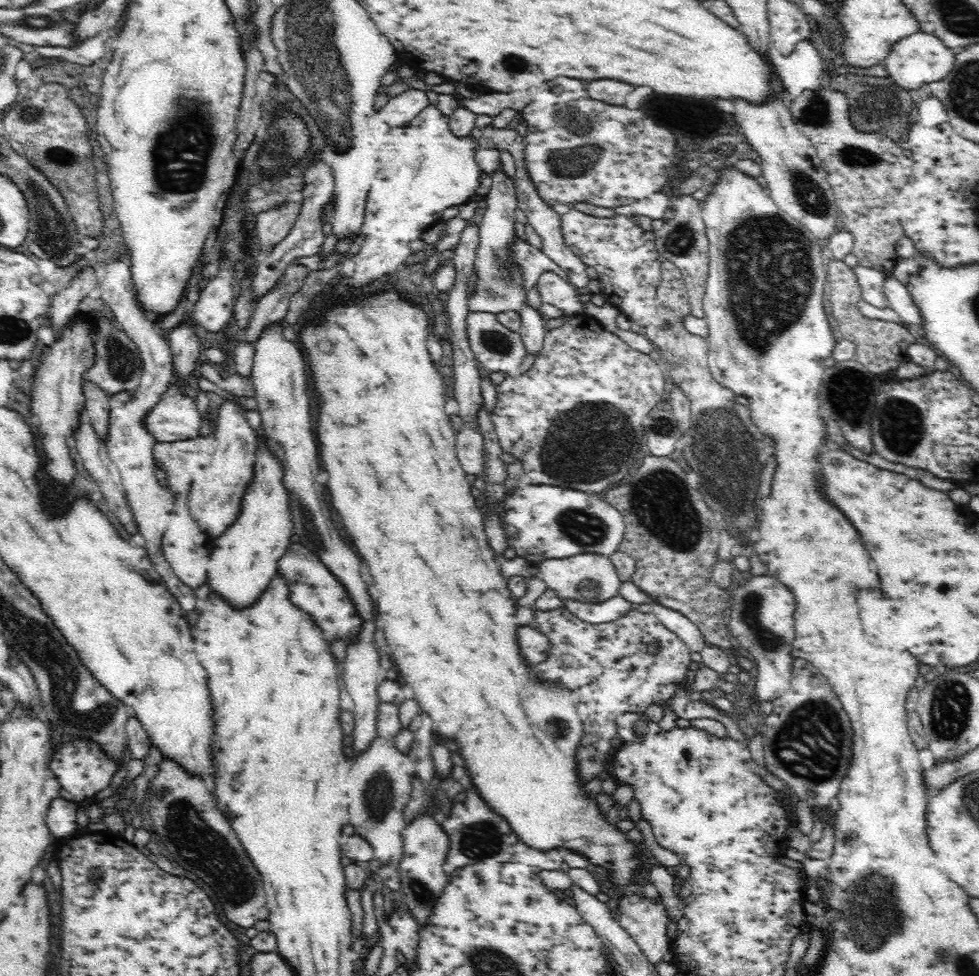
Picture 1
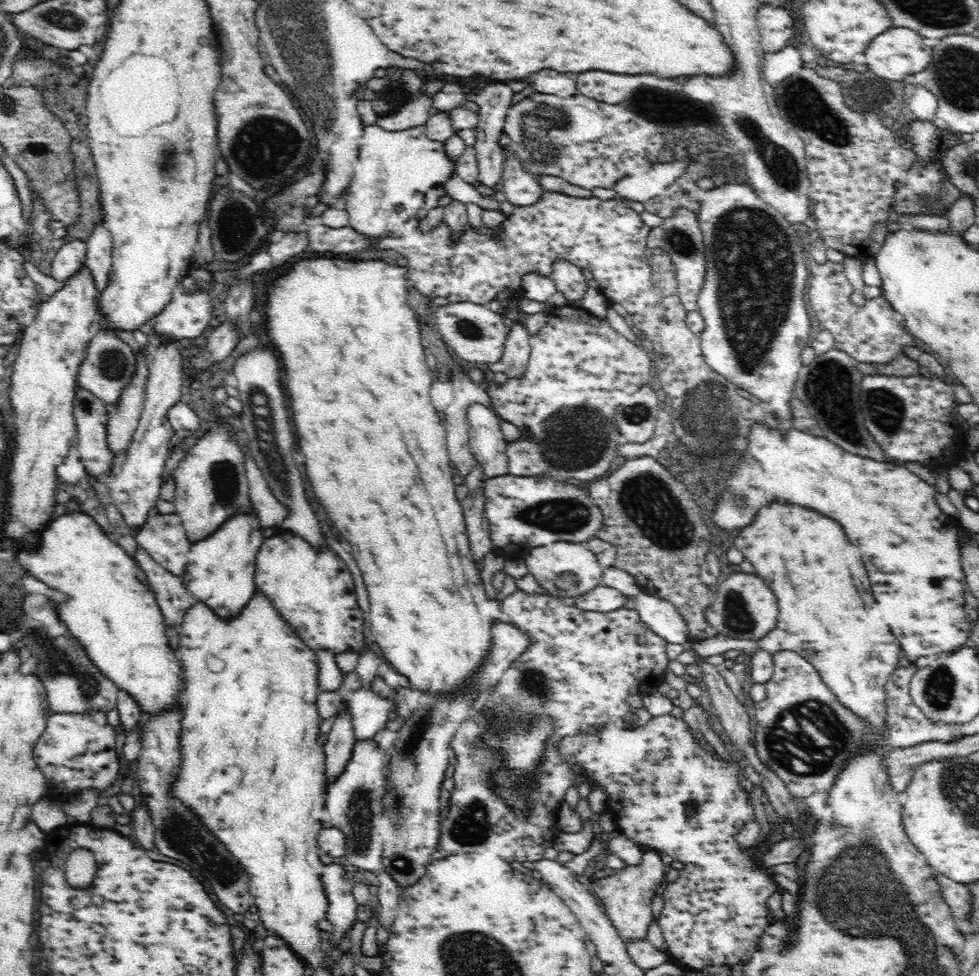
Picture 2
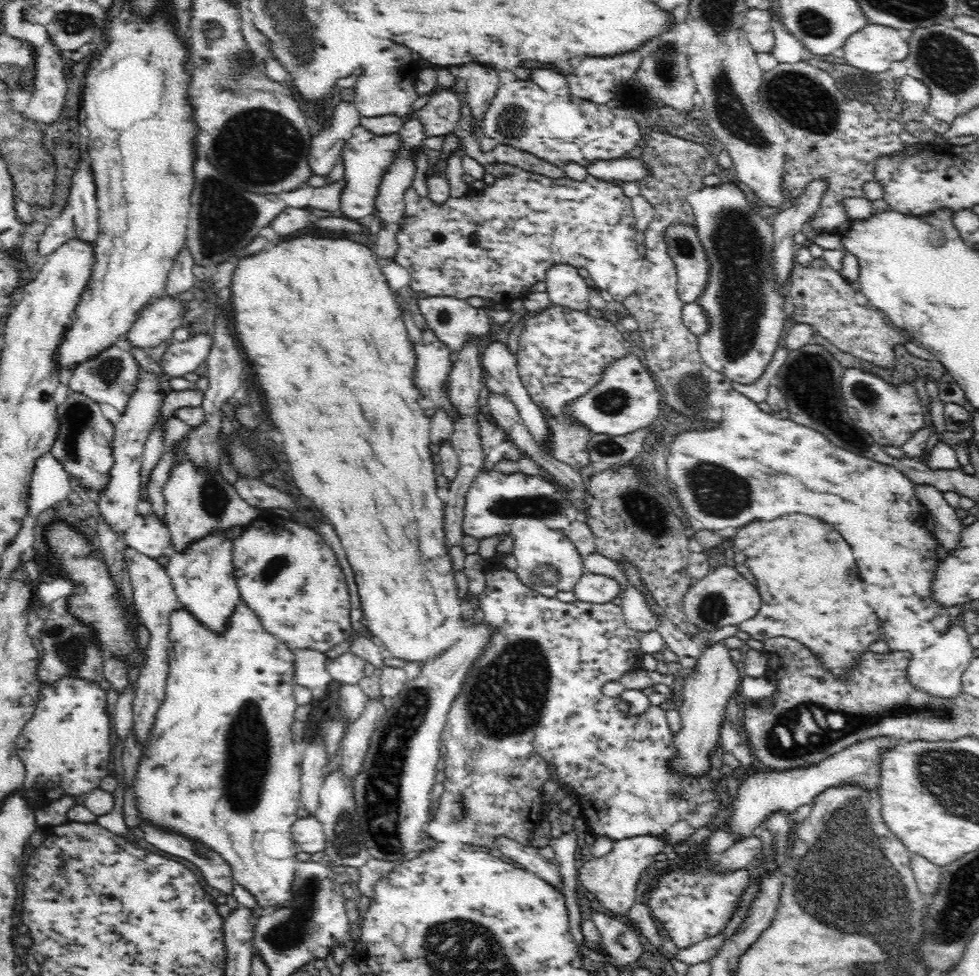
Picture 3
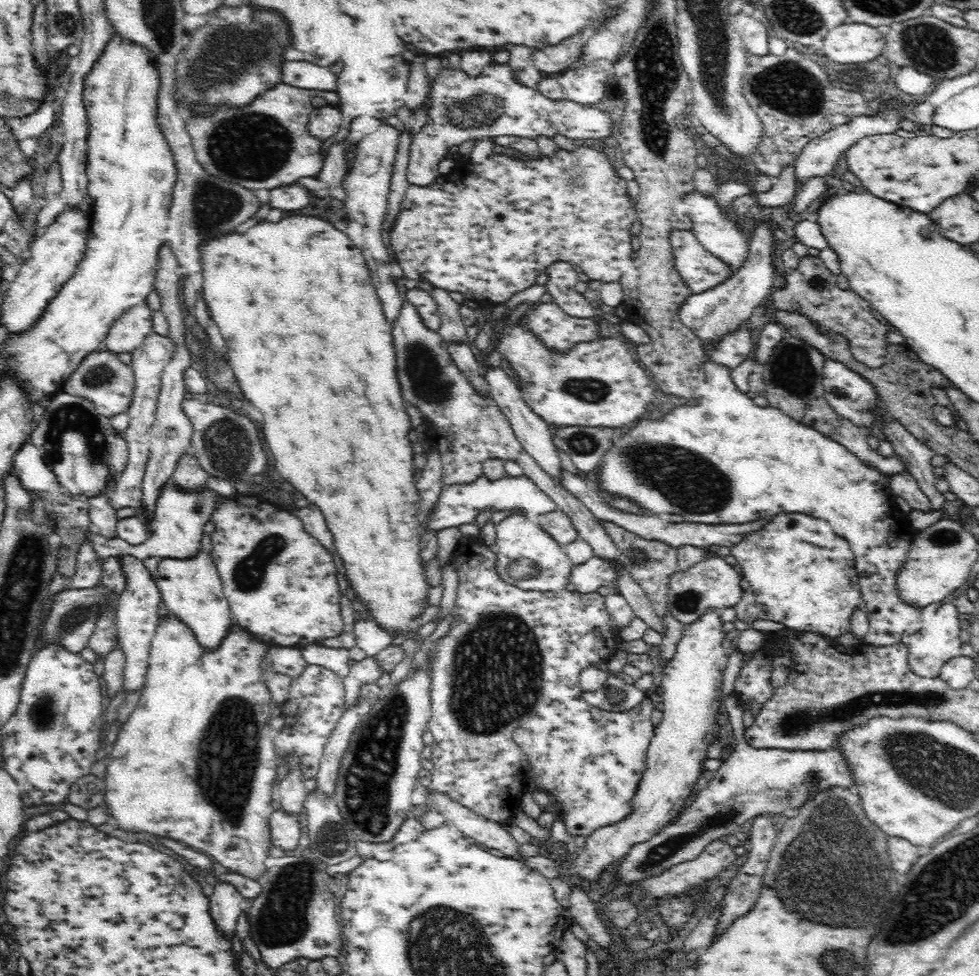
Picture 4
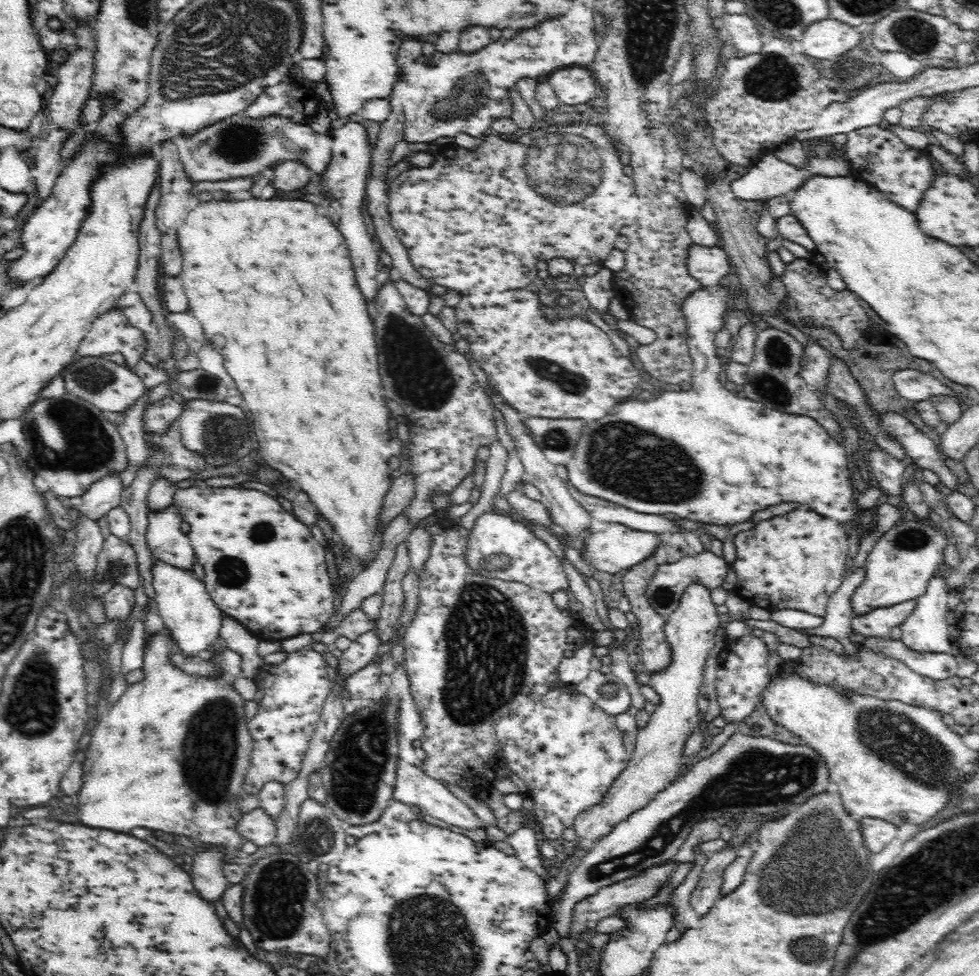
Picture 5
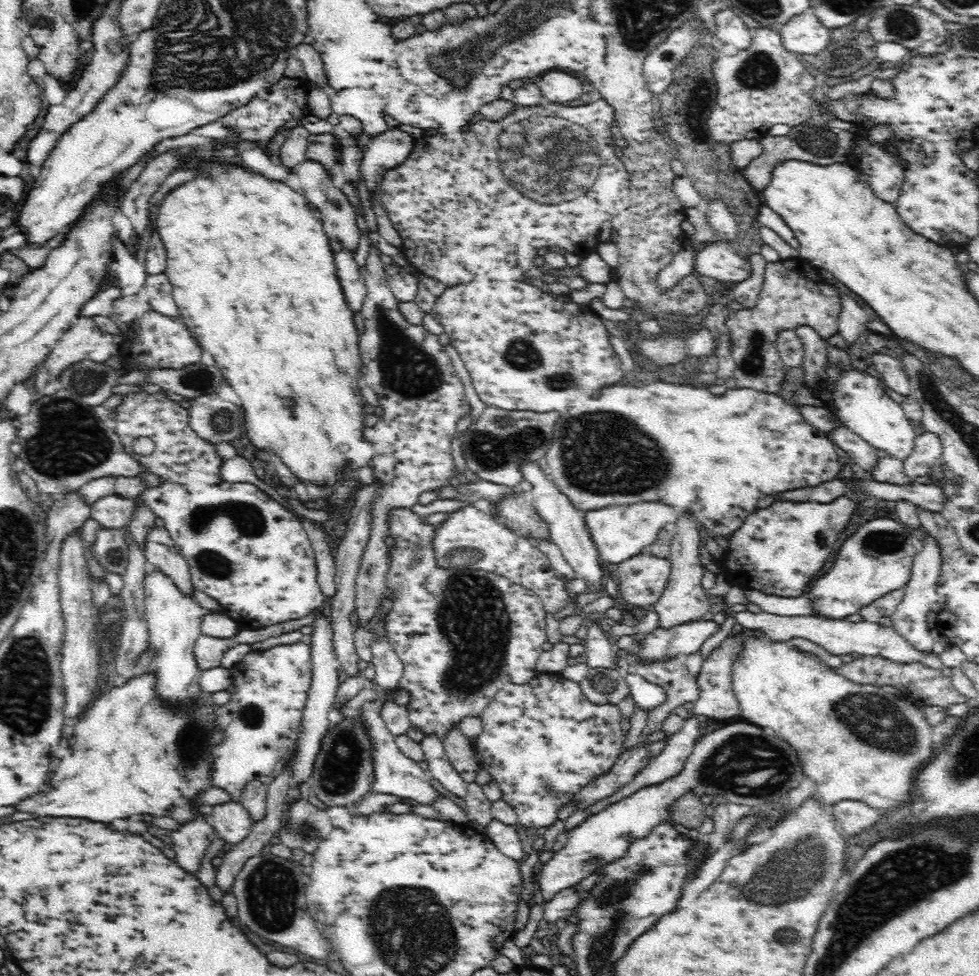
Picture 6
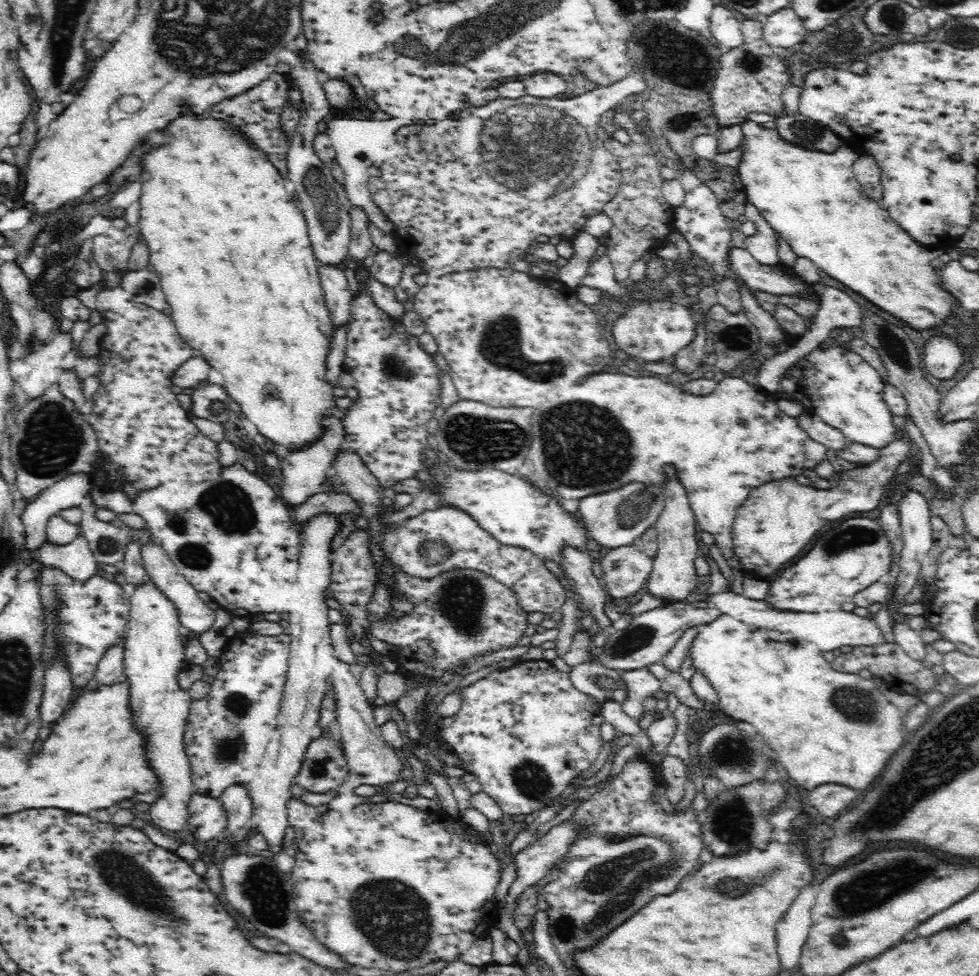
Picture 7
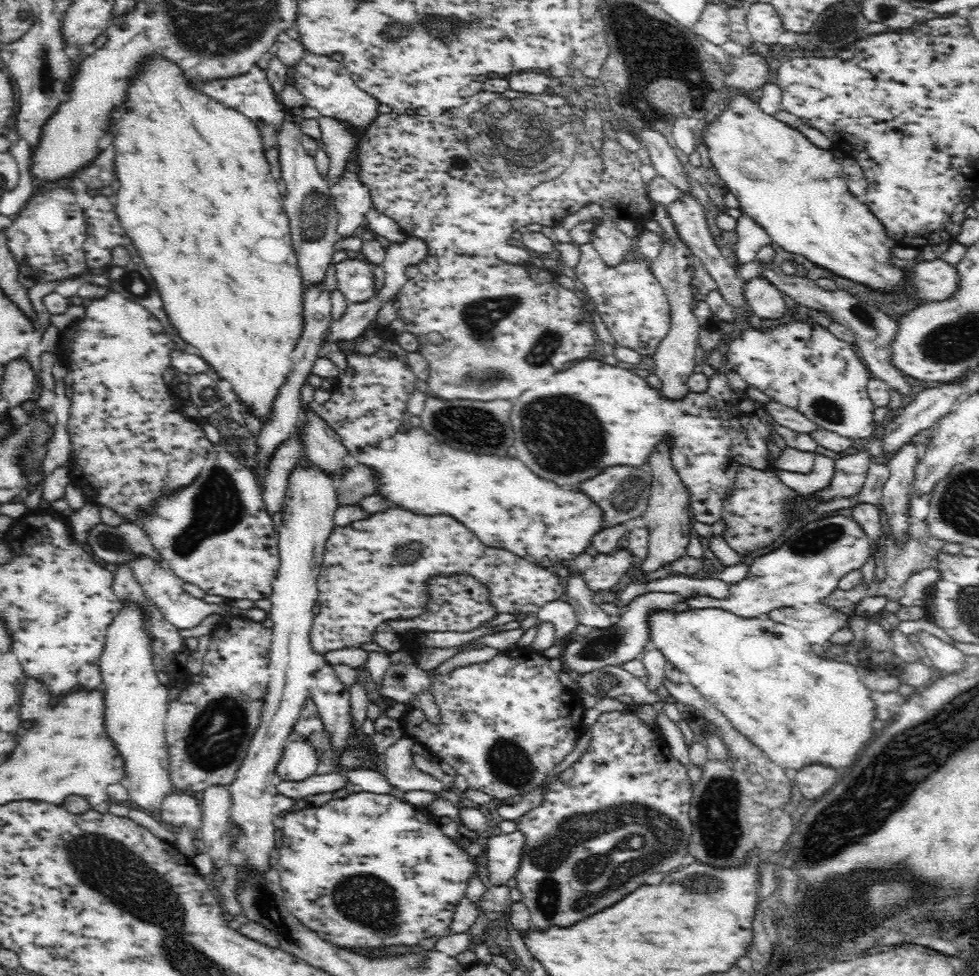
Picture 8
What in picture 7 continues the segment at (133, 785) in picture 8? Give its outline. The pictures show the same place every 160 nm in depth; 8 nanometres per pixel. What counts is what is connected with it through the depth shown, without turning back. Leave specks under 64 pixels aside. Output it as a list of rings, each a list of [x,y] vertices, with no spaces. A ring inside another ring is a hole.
[[[151,582],[137,586],[129,593],[130,611],[120,639],[125,679],[122,683],[127,684],[127,708],[131,724],[142,740],[145,762],[158,778],[158,795],[150,798],[148,814],[157,828],[180,833],[185,830],[186,801],[195,792],[182,738],[192,698],[176,682],[177,672],[184,670],[184,644],[189,638],[189,630],[179,624],[176,607]]]

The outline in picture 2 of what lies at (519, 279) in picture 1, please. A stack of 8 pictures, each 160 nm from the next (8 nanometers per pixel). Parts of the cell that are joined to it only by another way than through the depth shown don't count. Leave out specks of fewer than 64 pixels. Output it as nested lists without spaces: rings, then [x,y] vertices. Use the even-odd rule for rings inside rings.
[[[490,81],[474,98],[475,104],[478,104],[478,108],[480,108],[477,111],[480,115],[480,124],[475,129],[475,151],[479,170],[478,180],[493,192],[498,190],[497,186],[501,184],[504,176],[503,164],[505,159],[502,155],[502,147],[498,146],[498,138],[502,137],[502,126],[504,126],[506,110],[510,108],[512,96],[513,92],[506,83]],[[514,323],[507,334],[502,358],[497,363],[489,364],[488,368],[494,373],[504,372],[509,378],[520,378],[527,369],[531,336],[524,323]]]

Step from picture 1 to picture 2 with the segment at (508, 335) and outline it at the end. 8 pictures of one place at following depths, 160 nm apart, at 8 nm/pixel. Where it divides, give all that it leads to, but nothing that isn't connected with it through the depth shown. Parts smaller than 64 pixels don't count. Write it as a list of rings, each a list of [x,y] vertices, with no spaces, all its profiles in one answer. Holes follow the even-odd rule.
[[[457,302],[438,308],[431,307],[427,317],[442,334],[445,344],[456,350],[460,361],[465,365],[489,365],[497,363],[502,358],[509,331],[502,314],[493,312],[487,305]]]

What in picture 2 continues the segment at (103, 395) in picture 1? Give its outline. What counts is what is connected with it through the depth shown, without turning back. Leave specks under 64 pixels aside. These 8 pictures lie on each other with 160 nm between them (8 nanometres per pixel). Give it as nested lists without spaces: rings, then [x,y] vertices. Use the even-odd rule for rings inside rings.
[[[77,387],[73,404],[73,417],[77,426],[77,436],[74,450],[82,465],[86,467],[92,477],[100,477],[112,469],[115,469],[115,456],[110,451],[107,442],[107,422],[109,413],[104,407],[105,402],[100,400],[93,392]]]

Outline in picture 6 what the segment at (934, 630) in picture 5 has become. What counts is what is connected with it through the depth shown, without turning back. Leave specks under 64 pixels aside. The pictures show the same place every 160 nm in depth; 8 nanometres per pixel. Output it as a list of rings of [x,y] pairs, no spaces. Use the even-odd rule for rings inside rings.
[[[930,535],[924,538],[923,543],[920,543],[920,550],[914,557],[913,567],[911,568],[911,579],[904,586],[903,601],[898,610],[891,616],[892,626],[894,630],[904,637],[914,648],[922,652],[933,652],[934,638],[932,638],[932,629],[928,625],[928,614],[932,612],[934,602],[940,598],[942,592],[942,578],[945,569],[942,567],[940,557],[940,549],[938,541],[934,540]]]

